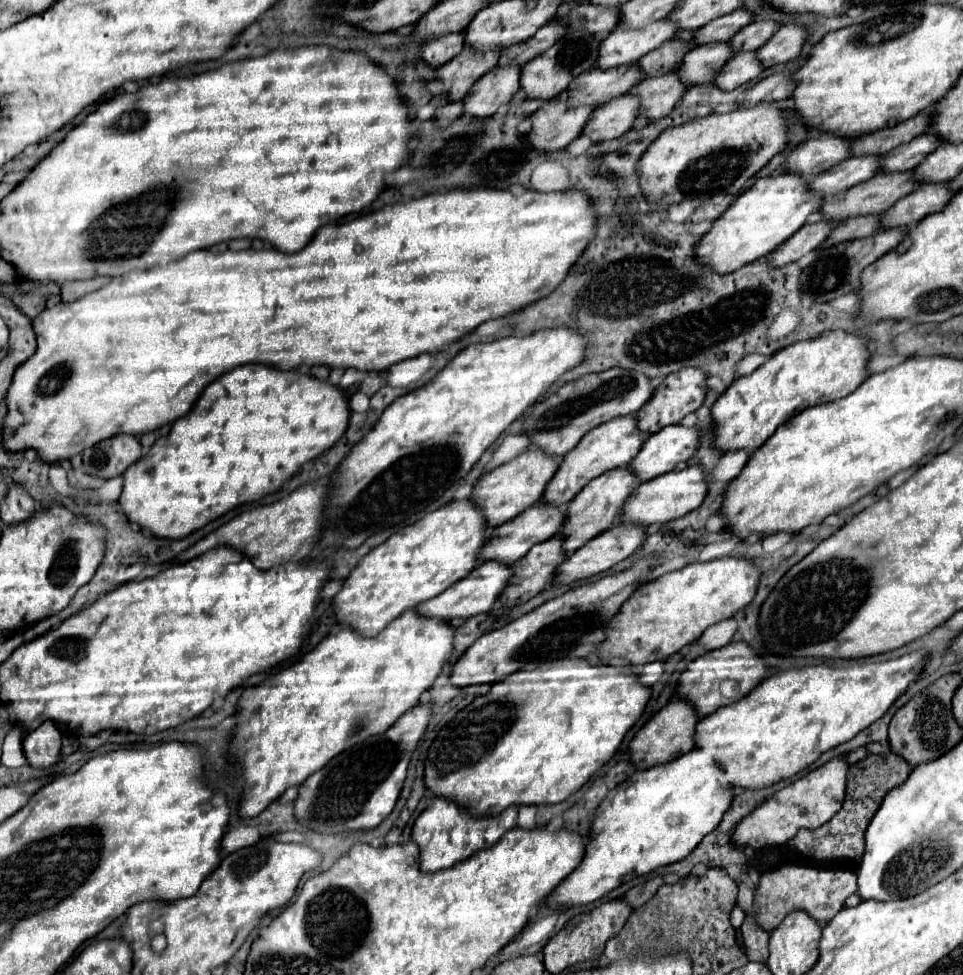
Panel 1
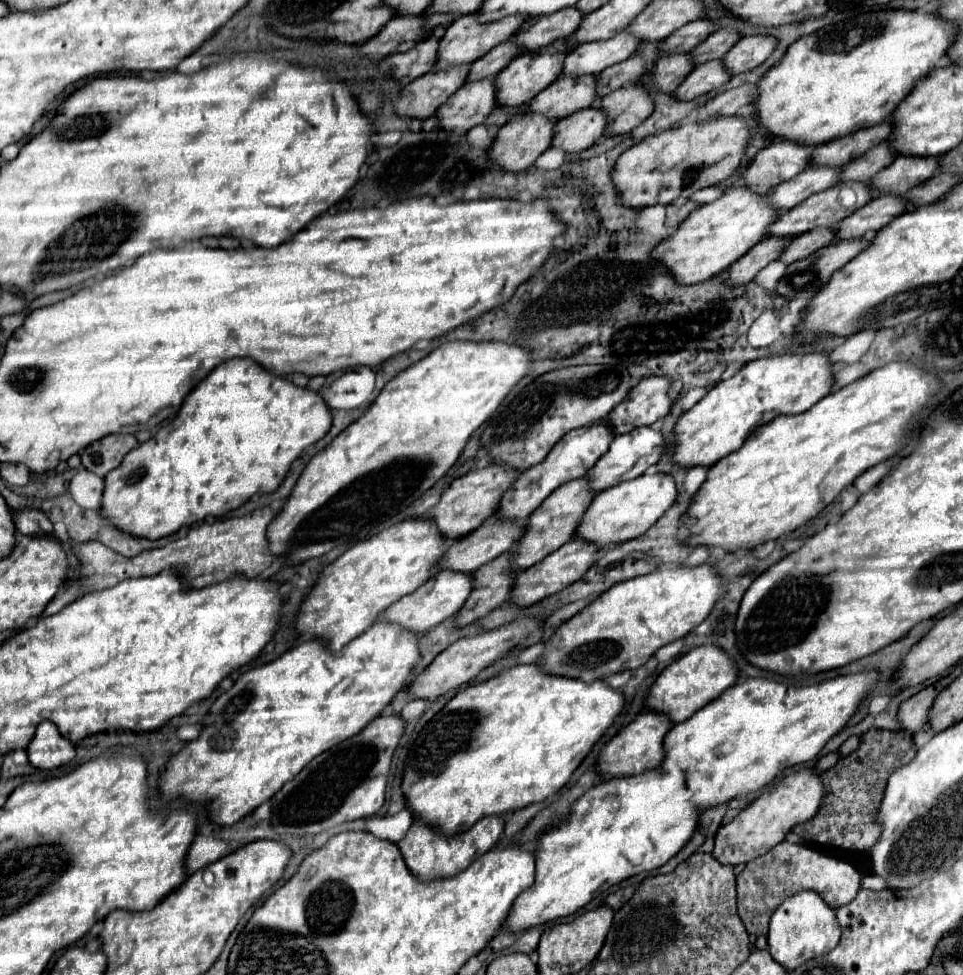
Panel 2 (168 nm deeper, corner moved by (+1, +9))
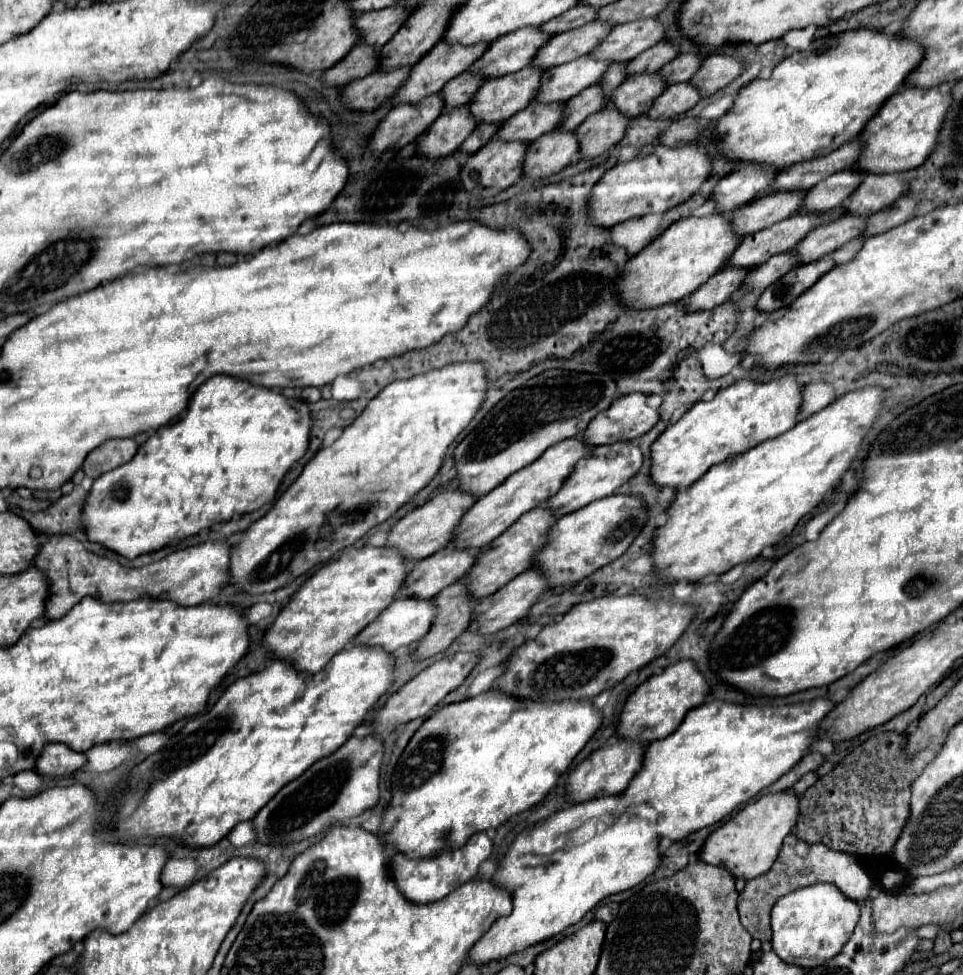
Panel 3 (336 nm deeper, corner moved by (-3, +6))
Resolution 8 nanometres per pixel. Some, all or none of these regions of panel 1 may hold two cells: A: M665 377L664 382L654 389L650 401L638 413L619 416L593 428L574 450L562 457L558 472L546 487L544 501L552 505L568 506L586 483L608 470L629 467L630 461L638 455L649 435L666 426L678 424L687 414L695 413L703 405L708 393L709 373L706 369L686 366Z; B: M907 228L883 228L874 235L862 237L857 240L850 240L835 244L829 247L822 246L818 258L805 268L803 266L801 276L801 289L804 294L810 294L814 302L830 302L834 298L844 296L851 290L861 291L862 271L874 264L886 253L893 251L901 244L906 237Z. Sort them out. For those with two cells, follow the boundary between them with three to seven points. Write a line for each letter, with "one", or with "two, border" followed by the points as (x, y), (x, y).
A: two, border (637, 413), (637, 426), (647, 436)
B: one

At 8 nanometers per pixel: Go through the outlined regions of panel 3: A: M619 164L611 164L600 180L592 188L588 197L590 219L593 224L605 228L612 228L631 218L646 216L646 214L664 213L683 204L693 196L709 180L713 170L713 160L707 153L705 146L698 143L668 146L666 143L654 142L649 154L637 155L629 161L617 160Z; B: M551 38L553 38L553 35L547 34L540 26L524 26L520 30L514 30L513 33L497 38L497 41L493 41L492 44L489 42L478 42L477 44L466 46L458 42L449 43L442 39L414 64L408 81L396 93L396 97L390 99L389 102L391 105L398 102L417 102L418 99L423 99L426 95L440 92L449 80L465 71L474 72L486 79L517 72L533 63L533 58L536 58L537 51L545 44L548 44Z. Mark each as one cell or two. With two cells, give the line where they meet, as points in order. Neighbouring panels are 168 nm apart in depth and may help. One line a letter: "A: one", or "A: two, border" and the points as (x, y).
A: one
B: two, border (491, 44), (479, 57), (468, 70)

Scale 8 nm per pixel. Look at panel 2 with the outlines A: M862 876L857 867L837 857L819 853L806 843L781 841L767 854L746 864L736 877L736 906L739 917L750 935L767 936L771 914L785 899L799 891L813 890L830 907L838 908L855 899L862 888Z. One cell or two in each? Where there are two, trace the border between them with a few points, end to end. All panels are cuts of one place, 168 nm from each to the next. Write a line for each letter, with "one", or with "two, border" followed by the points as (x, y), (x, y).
A: one

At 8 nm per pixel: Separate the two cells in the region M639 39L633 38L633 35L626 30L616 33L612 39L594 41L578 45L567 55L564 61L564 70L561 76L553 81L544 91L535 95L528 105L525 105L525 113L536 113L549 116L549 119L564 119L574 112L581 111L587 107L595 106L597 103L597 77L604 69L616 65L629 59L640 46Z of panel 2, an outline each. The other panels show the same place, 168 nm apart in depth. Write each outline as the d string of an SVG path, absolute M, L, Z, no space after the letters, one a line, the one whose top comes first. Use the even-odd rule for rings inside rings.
M626 30L616 33L612 39L578 45L567 55L561 76L596 75L629 59L640 46L639 39Z
M596 75L560 76L535 95L525 105L524 111L546 115L549 119L564 119L574 112L596 105L596 85Z

